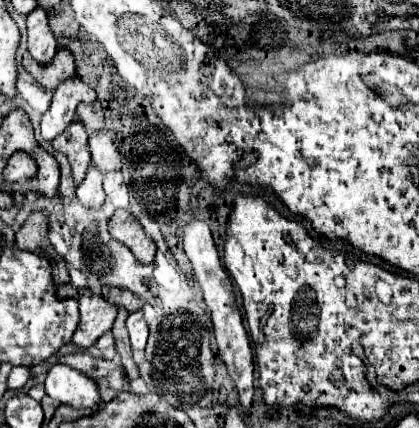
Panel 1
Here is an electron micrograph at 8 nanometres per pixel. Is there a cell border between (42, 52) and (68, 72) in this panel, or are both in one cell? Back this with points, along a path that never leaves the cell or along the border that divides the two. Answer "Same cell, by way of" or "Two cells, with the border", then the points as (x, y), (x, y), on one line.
Two cells, with the border (28, 53), (39, 64), (47, 65), (53, 61), (55, 54), (57, 54), (58, 47)

